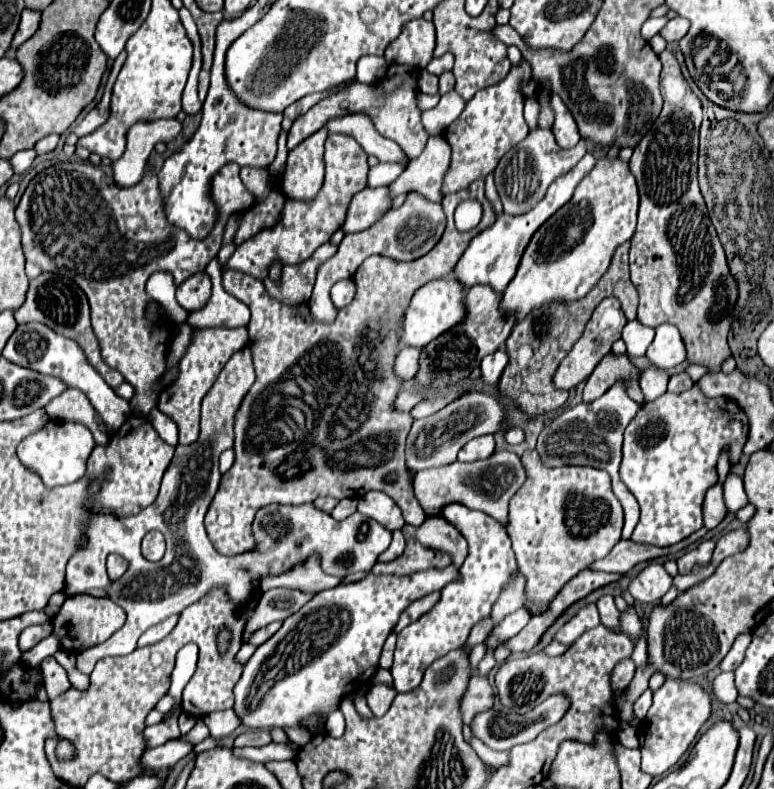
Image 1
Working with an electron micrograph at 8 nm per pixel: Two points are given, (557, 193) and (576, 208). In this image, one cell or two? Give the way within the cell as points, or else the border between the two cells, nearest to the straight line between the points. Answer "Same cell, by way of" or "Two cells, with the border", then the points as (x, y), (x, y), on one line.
Two cells, with the border (518, 264), (534, 232), (572, 199), (580, 182), (594, 169), (597, 158)

